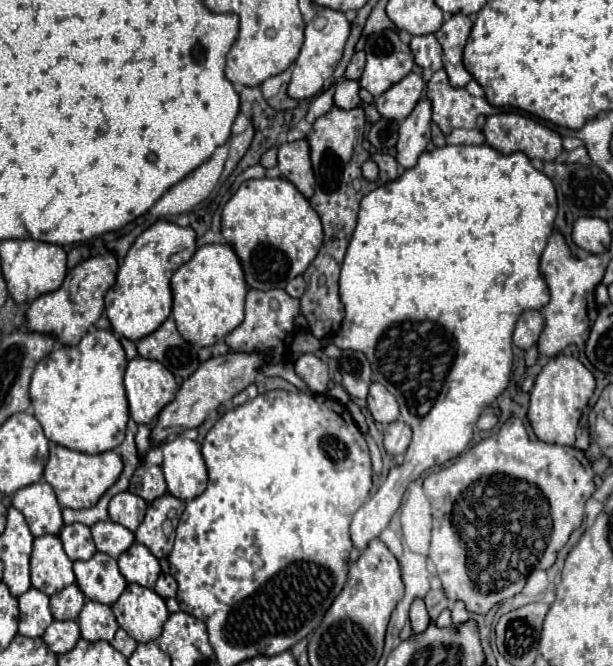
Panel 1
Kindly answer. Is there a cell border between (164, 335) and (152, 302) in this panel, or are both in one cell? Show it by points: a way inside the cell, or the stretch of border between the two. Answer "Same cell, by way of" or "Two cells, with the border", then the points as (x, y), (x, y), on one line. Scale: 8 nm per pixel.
Two cells, with the border (136, 342), (148, 336), (151, 332), (155, 332), (170, 317)

